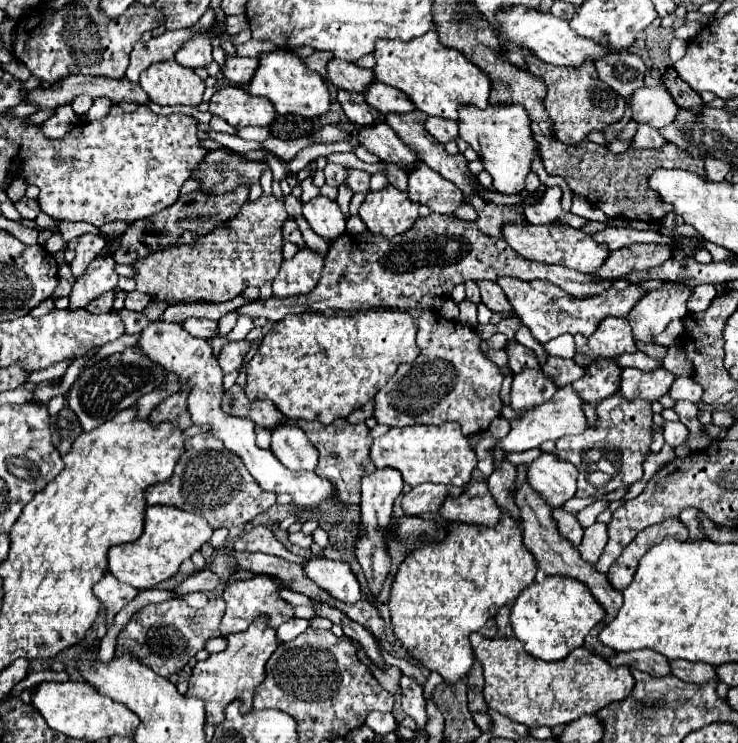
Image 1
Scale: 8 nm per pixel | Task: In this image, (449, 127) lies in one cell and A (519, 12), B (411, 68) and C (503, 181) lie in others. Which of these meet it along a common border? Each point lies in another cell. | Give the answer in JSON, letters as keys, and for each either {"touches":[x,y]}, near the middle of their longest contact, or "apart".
{"A":"apart","B":{"touches":[443,118]},"C":{"touches":[458,129]}}

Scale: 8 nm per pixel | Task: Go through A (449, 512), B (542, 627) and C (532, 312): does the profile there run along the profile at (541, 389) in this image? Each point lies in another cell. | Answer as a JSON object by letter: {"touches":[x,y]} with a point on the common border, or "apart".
{"A":"apart","B":"apart","C":"apart"}

